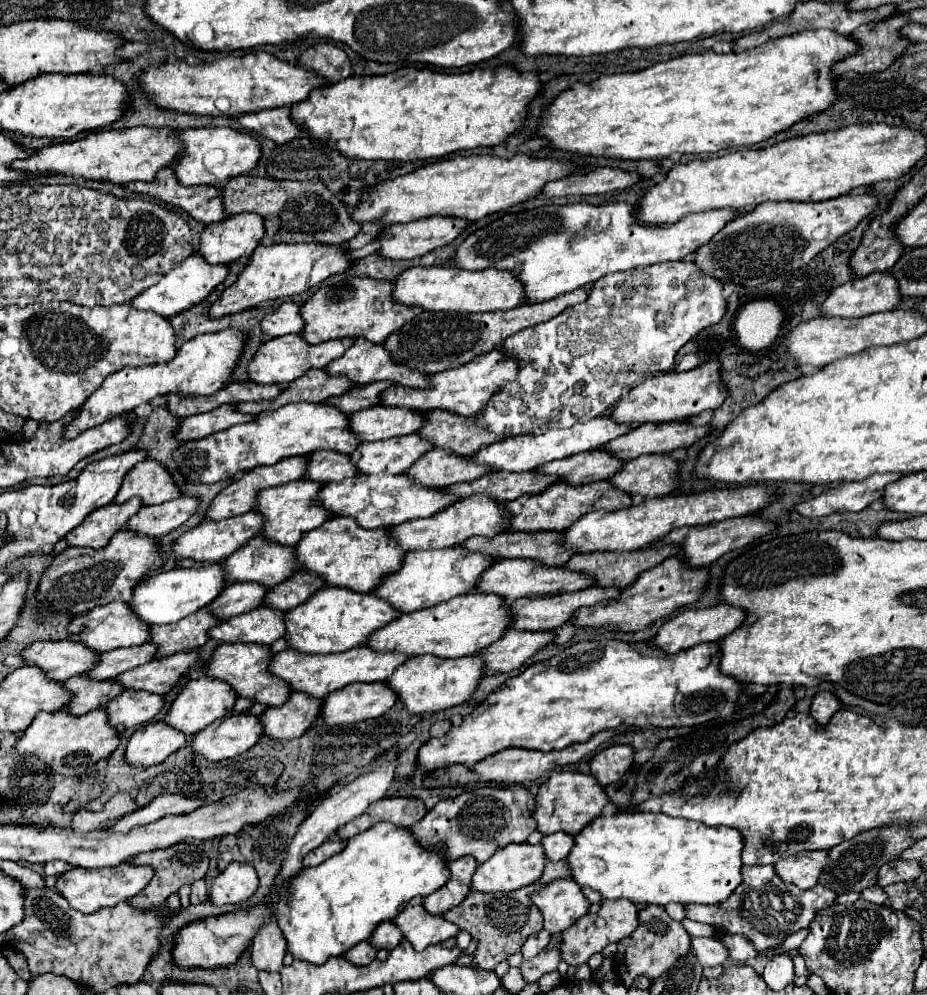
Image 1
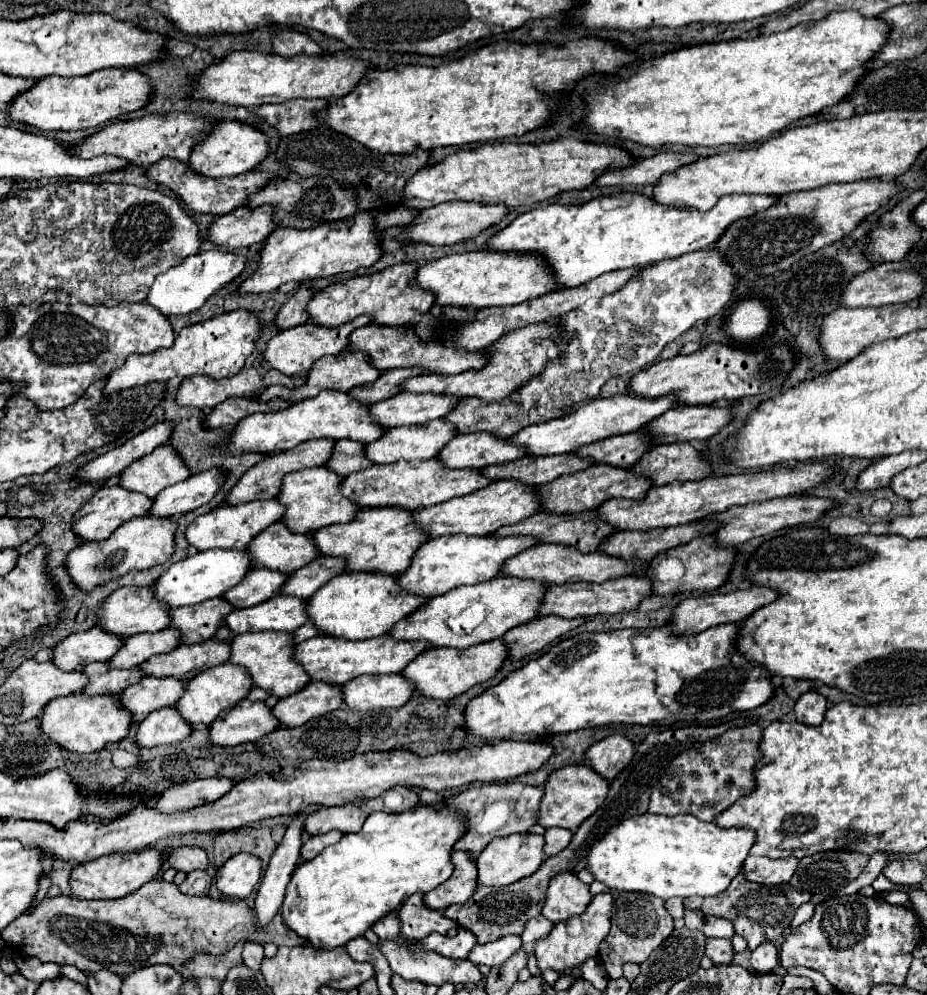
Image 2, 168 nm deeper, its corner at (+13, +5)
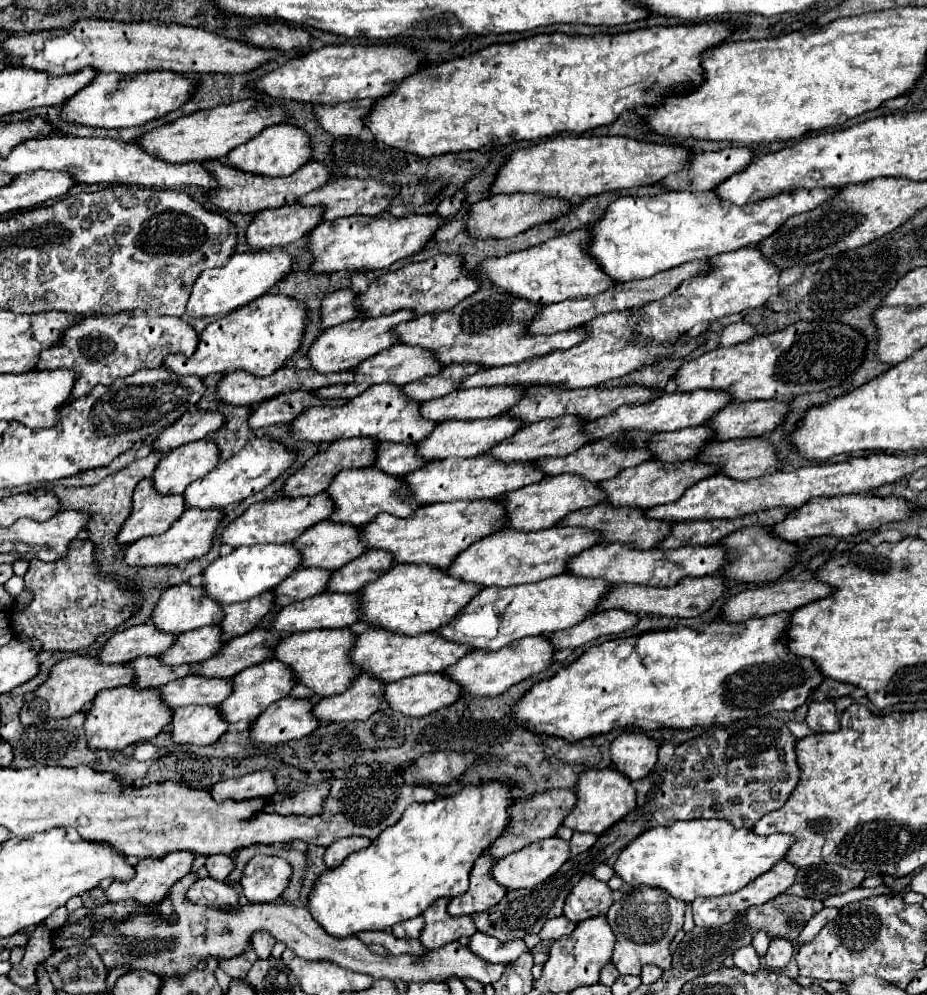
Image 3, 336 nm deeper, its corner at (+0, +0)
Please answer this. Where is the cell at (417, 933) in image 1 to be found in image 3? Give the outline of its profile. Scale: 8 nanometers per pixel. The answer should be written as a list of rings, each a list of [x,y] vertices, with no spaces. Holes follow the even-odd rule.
[[[438,898],[422,916],[424,916],[424,928],[420,934],[420,942],[430,948],[442,948],[450,942],[456,942],[460,936],[472,936],[476,932],[476,926],[470,916],[450,916],[448,910],[448,898]]]

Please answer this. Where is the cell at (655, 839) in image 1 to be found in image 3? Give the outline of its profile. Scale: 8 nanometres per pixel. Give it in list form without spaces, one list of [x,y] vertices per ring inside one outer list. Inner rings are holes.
[[[678,820],[672,826],[654,826],[632,840],[614,862],[614,872],[630,886],[650,886],[692,902],[698,896],[734,894],[756,876],[780,862],[792,846],[790,834],[758,836],[750,828],[732,828],[722,820]]]

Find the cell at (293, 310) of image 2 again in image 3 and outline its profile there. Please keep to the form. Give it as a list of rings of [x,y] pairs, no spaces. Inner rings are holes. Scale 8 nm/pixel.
[[[348,288],[326,294],[320,304],[320,330],[354,320],[358,316],[354,308],[354,296],[356,294]]]

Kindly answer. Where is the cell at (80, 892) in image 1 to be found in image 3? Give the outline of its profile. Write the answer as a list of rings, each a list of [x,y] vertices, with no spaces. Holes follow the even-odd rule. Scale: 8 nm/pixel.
[[[182,850],[182,852],[172,852],[172,854],[164,856],[164,858],[144,858],[144,860],[140,860],[140,862],[136,864],[136,868],[134,868],[136,874],[134,874],[132,880],[128,880],[128,882],[118,882],[118,880],[114,880],[114,882],[110,882],[110,886],[104,890],[104,894],[106,894],[108,902],[134,900],[134,902],[138,902],[138,904],[142,904],[142,906],[156,904],[158,900],[162,900],[162,898],[166,896],[168,888],[170,888],[176,880],[180,880],[182,876],[186,876],[186,874],[190,872],[192,862],[194,862],[194,856],[192,856],[192,852],[186,852],[186,850]]]

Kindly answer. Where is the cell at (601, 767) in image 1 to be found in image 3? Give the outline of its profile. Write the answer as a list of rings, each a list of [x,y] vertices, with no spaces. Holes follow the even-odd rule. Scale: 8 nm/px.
[[[624,732],[610,744],[612,766],[628,780],[648,776],[658,760],[658,744],[646,734]]]

